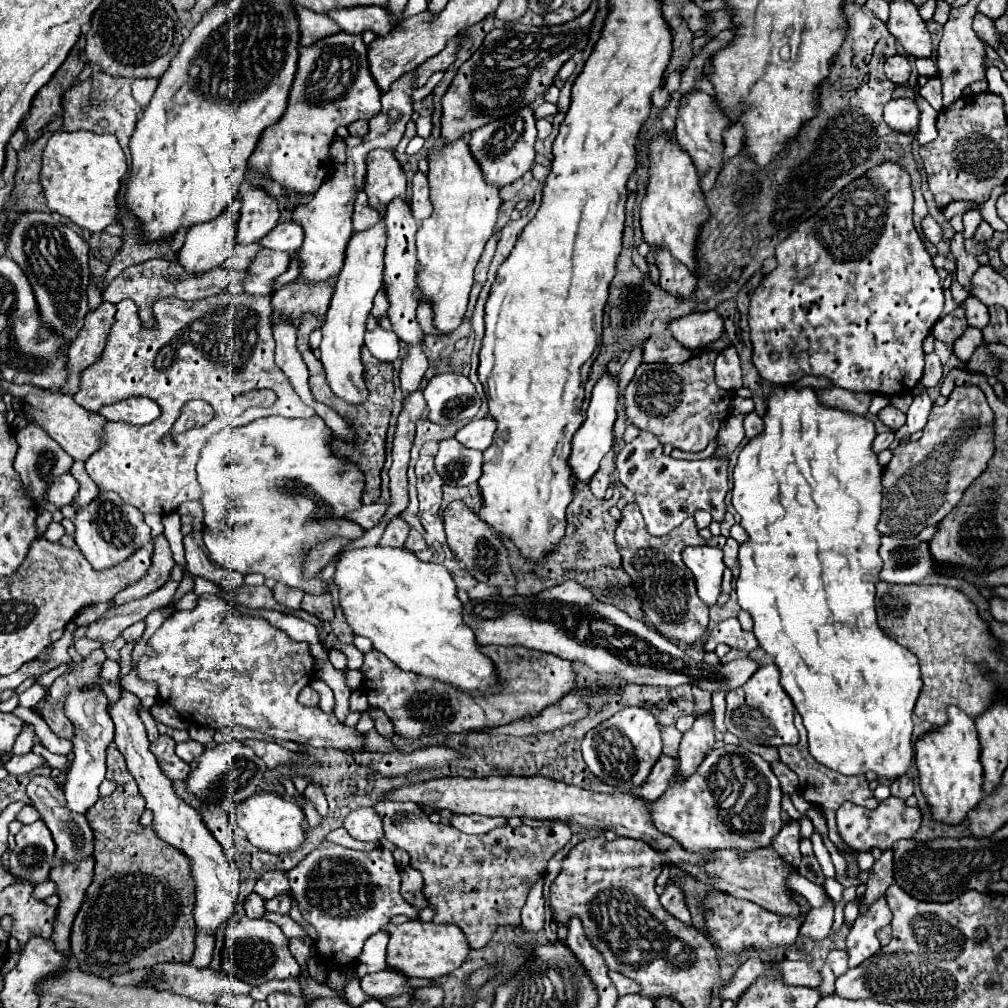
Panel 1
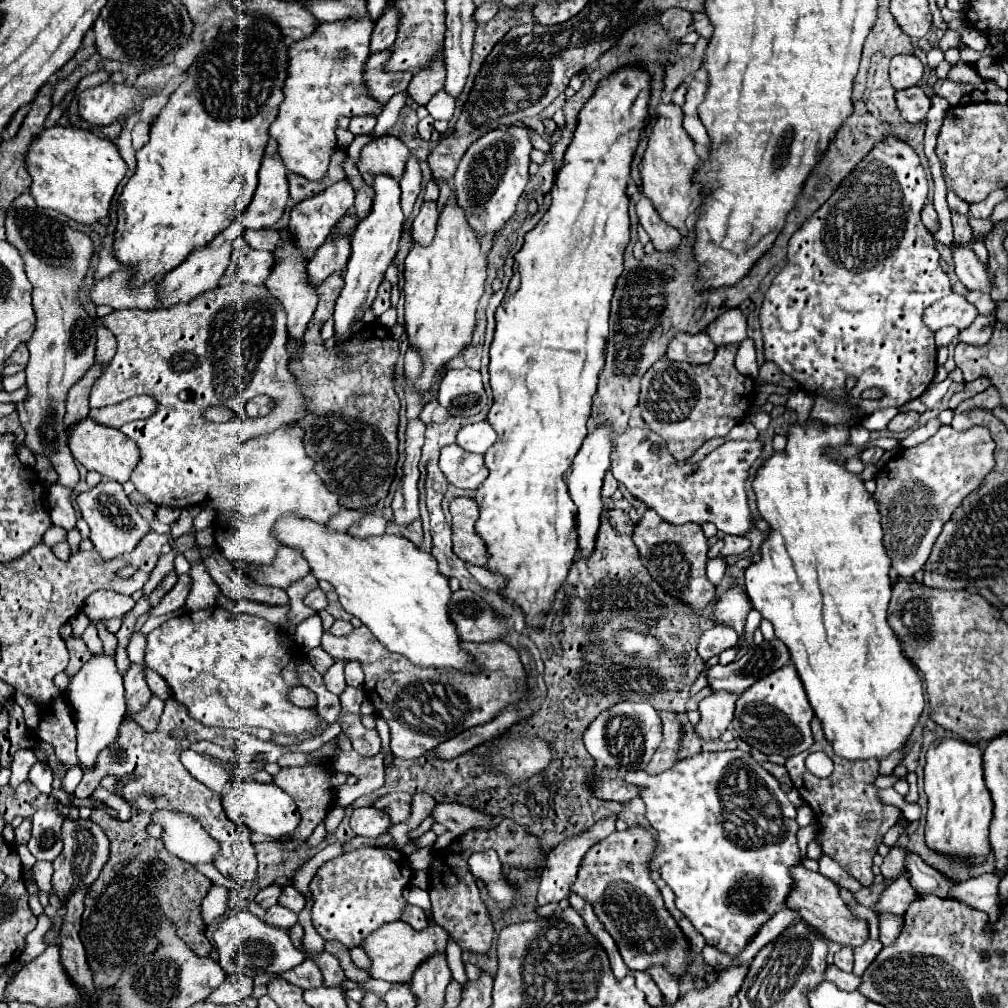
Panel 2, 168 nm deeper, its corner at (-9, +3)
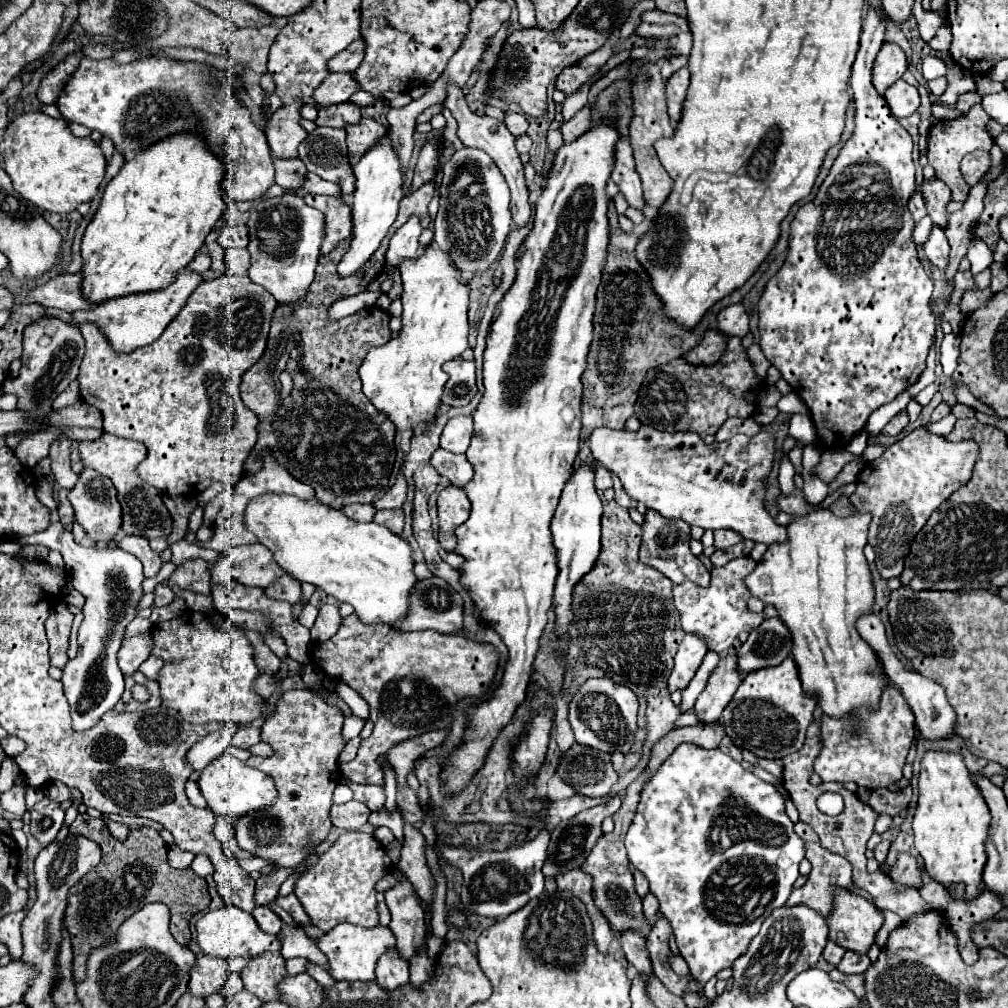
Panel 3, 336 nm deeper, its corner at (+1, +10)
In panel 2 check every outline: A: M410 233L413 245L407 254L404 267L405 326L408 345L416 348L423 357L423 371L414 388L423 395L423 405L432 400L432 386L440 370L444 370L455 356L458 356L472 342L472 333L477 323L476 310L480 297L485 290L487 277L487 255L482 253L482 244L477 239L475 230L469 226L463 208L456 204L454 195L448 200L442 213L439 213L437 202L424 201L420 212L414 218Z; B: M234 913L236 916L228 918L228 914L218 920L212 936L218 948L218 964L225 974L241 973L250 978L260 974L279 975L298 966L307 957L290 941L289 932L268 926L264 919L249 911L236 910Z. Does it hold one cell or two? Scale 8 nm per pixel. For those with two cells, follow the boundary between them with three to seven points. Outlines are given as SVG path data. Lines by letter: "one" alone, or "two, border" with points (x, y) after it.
A: two, border (439, 213), (435, 233), (431, 241), (426, 246), (413, 243)
B: one

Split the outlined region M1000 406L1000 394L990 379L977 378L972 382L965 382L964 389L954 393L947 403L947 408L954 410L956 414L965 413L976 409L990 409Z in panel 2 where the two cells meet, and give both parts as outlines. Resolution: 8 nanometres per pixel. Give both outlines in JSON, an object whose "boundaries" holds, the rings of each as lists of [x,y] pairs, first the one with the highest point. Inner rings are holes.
{"boundaries":[[[[986,377],[977,378],[972,382],[965,382],[964,389],[954,393],[954,396],[950,398],[947,403],[947,408],[950,410],[956,410],[956,406],[963,400],[971,399],[973,396],[984,392],[991,386],[990,379]]],[[[991,385],[984,392],[973,396],[971,399],[960,402],[954,411],[956,414],[965,413],[974,409],[990,409],[992,411],[992,408],[996,408],[996,406],[1000,406],[1000,394]]]]}

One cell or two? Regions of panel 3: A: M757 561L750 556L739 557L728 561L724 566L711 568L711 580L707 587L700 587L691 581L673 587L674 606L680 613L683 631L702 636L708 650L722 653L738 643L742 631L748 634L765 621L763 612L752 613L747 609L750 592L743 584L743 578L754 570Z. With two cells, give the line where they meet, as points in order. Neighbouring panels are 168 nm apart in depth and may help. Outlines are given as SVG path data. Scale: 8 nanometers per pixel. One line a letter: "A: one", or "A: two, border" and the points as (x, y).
A: one

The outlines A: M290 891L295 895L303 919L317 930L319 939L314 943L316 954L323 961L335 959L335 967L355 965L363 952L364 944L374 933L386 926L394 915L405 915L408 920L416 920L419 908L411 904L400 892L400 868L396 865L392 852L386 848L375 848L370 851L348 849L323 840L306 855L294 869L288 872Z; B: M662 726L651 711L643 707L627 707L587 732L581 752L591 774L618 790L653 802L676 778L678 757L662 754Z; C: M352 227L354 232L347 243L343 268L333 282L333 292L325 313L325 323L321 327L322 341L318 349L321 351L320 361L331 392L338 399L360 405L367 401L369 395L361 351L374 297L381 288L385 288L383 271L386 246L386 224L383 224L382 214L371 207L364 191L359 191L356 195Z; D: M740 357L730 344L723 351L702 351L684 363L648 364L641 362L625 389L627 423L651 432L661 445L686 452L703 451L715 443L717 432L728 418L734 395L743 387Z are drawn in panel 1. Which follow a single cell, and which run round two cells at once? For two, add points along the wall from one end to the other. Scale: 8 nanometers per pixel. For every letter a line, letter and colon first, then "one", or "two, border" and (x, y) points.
A: one
B: two, border (661, 753), (652, 766), (646, 780), (632, 792)
C: two, border (381, 220), (365, 230), (354, 232)
D: two, border (719, 352), (713, 364), (714, 382), (720, 388), (735, 394)

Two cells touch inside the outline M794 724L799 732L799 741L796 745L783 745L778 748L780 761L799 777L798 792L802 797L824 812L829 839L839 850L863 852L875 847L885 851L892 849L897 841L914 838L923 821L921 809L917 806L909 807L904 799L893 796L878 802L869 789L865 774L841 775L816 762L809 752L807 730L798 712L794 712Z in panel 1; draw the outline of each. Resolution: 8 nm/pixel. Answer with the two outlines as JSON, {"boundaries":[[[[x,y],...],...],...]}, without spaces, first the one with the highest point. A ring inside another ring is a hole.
{"boundaries":[[[[794,712],[795,728],[799,732],[799,741],[796,745],[783,745],[778,748],[780,761],[782,761],[790,771],[794,771],[799,777],[799,793],[804,797],[809,804],[816,806],[819,810],[824,812],[828,827],[828,836],[832,843],[838,847],[839,850],[847,849],[846,843],[842,841],[841,836],[836,828],[836,812],[842,803],[851,802],[854,805],[865,807],[866,809],[876,809],[879,802],[875,800],[872,790],[869,789],[869,783],[865,779],[865,774],[848,776],[841,775],[836,771],[830,771],[821,763],[816,762],[812,758],[808,748],[808,734],[804,727],[801,714]]],[[[890,796],[879,802],[876,809],[866,809],[851,802],[842,803],[836,812],[836,828],[847,849],[863,852],[877,848],[881,851],[892,849],[895,842],[912,839],[918,833],[923,813],[918,807],[909,807],[904,799]]]]}

